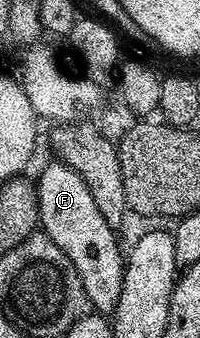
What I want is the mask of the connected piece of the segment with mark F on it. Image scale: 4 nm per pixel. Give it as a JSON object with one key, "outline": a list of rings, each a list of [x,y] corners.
{"outline":[[[51,161],[51,165],[44,166],[42,174],[36,177],[41,232],[72,259],[76,275],[80,275],[80,283],[84,283],[91,310],[103,315],[113,314],[120,303],[126,270],[124,249],[118,246],[115,226],[100,215],[100,207],[96,207],[96,199],[92,199],[92,191],[88,191],[85,179],[63,161]]]}

